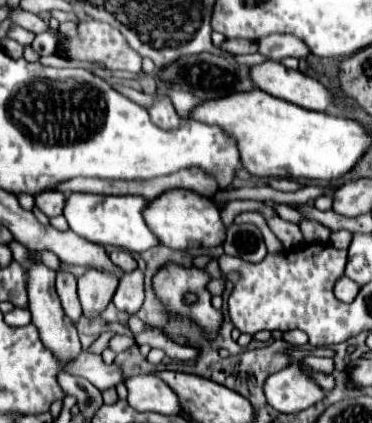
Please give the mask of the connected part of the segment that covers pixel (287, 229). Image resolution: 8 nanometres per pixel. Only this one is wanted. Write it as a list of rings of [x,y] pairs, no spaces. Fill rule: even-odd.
[[[272,216],[266,222],[268,222],[268,228],[278,236],[278,240],[284,244],[286,250],[296,248],[298,244],[302,244],[302,234],[300,234],[300,228],[296,224],[286,222],[278,216]]]

